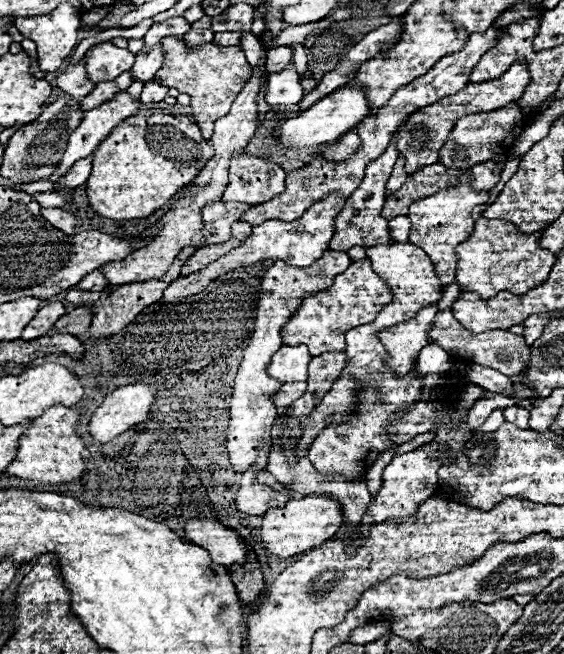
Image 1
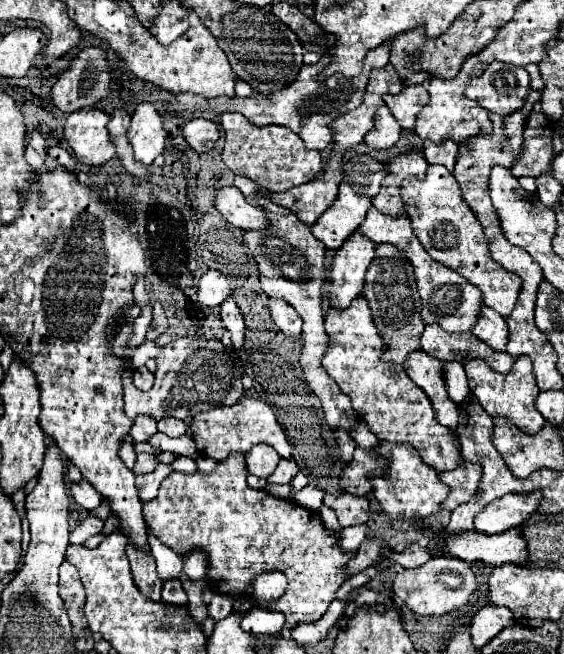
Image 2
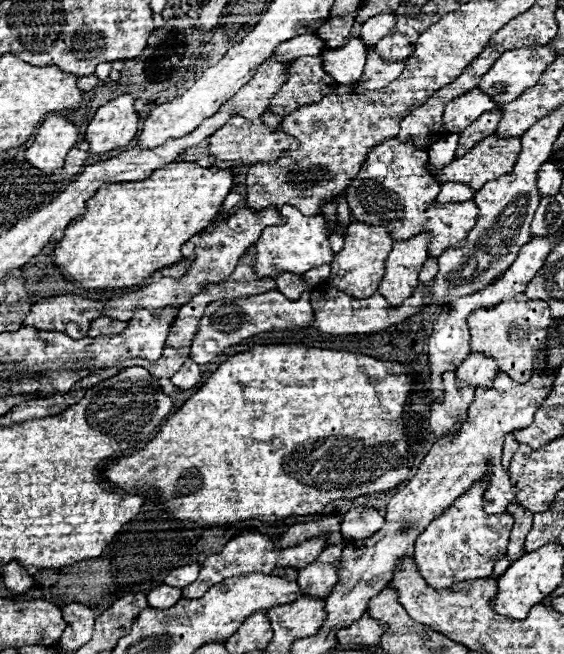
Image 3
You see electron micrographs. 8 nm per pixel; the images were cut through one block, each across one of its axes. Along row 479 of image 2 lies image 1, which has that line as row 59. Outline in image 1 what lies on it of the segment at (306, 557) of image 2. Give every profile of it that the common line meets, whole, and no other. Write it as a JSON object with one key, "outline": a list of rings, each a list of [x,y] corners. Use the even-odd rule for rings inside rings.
{"outline":[[[164,38],[162,46],[166,52],[166,60],[164,60],[164,66],[158,70],[156,78],[168,88],[176,88],[192,96],[192,110],[194,110],[192,114],[204,138],[208,140],[212,136],[214,122],[228,114],[236,94],[240,94],[240,90],[244,88],[244,82],[250,78],[252,68],[238,46],[202,44],[192,50],[176,38]]]}

